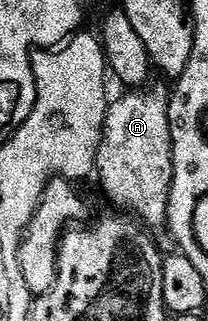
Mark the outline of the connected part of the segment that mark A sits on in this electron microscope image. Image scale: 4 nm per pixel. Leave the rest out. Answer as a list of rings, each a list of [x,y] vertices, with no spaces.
[[[151,89],[127,90],[125,93],[122,93],[126,95],[120,96],[115,103],[113,100],[113,102],[107,106],[106,128],[102,130],[102,144],[98,150],[96,175],[97,178],[102,178],[102,187],[106,190],[107,197],[118,206],[115,208],[137,217],[143,224],[149,225],[151,228],[160,227],[160,229],[162,229],[166,227],[166,210],[168,209],[168,201],[170,200],[170,186],[174,180],[174,150],[172,149],[172,133],[170,132],[170,95],[167,94],[167,92],[150,90]]]

